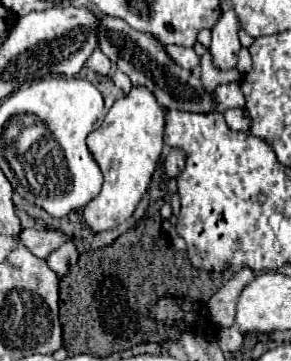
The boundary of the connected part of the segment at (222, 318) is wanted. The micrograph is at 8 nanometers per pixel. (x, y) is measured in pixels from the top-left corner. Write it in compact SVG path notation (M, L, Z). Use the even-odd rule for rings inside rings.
M243 268L237 272L225 286L221 286L211 300L207 302L207 312L211 320L219 328L229 328L235 322L235 308L237 308L237 296L243 292L243 288L255 278L255 274L249 268Z

